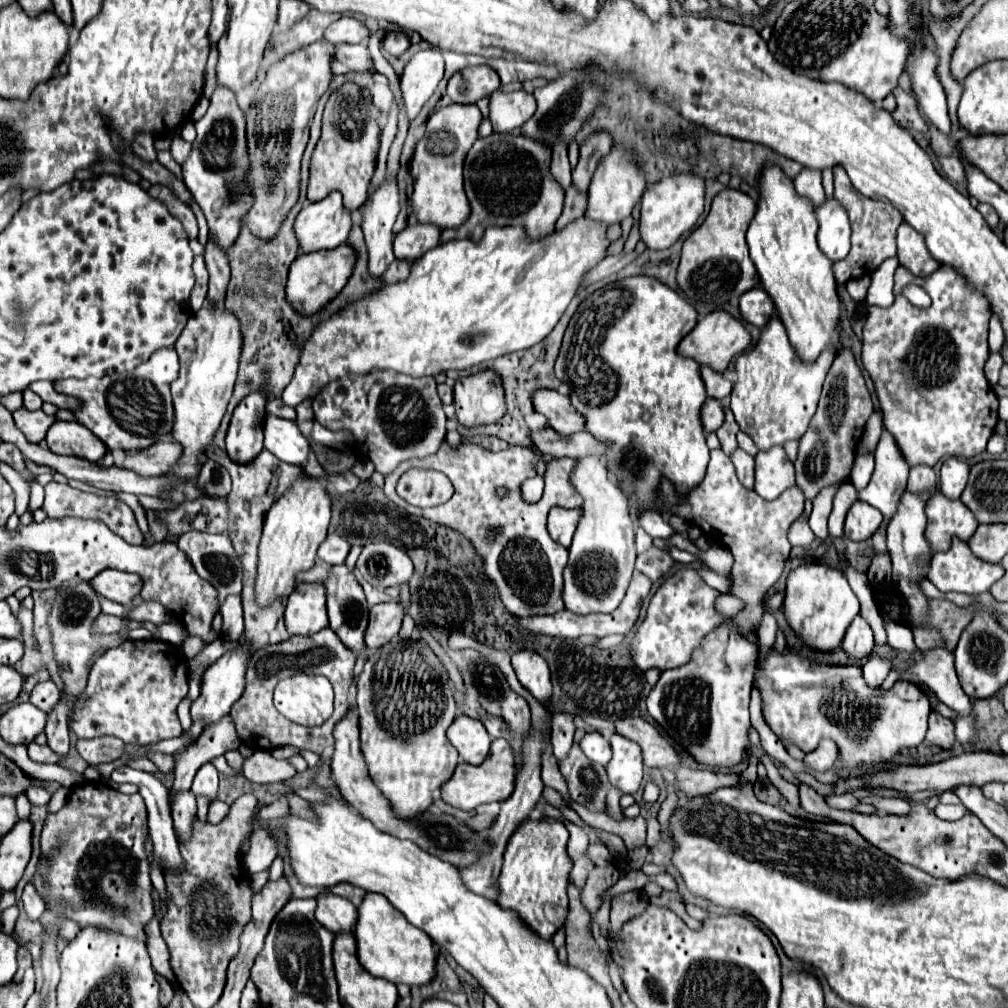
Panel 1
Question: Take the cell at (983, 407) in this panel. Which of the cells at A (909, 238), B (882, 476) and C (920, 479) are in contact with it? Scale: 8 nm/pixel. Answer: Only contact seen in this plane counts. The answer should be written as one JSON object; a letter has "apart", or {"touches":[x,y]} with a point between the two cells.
{"A":{"touches":[917,275]},"B":{"touches":[898,447]},"C":{"touches":[921,464]}}

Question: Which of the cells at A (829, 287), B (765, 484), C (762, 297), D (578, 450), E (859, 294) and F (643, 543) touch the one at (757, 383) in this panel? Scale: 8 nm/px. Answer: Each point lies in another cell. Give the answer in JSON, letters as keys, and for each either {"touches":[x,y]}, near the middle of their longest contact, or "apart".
{"A":{"touches":[792,346]},"B":{"touches":[771,447]},"C":{"touches":[768,321]},"D":"apart","E":"apart","F":"apart"}

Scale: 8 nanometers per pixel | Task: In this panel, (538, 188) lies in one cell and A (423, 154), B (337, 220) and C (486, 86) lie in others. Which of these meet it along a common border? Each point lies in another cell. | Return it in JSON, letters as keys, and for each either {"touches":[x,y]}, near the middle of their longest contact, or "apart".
{"A":{"touches":[464,189]},"B":"apart","C":"apart"}

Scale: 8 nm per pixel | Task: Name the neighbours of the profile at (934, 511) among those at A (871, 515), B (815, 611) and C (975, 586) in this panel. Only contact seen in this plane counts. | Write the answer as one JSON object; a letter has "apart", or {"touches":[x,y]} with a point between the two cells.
{"A":"apart","B":"apart","C":{"touches":[951,543]}}

